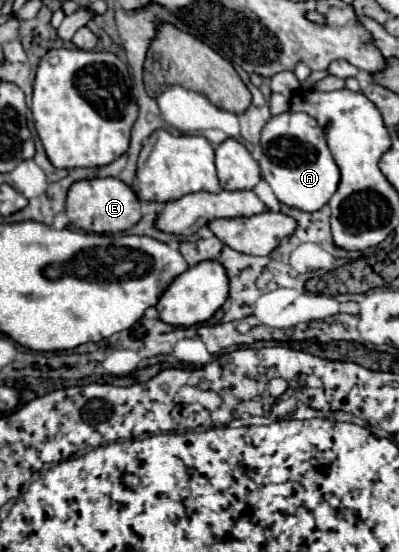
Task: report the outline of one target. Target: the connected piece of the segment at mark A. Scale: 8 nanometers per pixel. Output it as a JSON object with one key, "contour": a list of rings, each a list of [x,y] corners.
{"contour":[[[285,112],[273,116],[261,132],[261,150],[263,156],[259,166],[263,180],[267,180],[273,188],[279,202],[305,212],[315,212],[321,210],[335,194],[339,184],[339,168],[329,152],[323,128],[309,114]]]}

